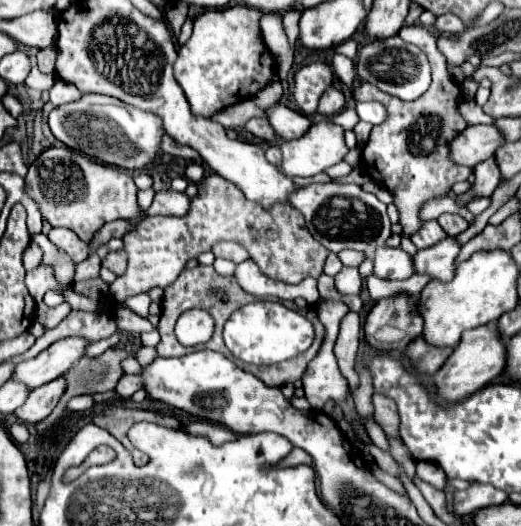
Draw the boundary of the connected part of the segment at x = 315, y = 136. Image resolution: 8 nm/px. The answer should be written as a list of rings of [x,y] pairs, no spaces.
[[[322,119],[314,123],[308,133],[300,139],[294,141],[282,141],[280,143],[284,161],[282,161],[282,171],[288,177],[312,177],[316,173],[322,173],[326,167],[332,167],[344,159],[348,153],[348,147],[344,143],[344,129],[338,127],[336,123],[330,123],[330,119]]]

